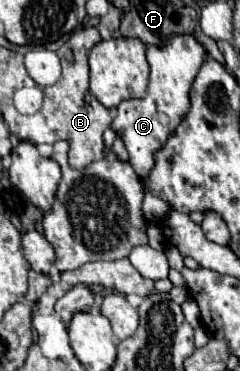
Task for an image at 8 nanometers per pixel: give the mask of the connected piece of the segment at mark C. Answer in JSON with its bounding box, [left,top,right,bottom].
[111,35,205,179]

